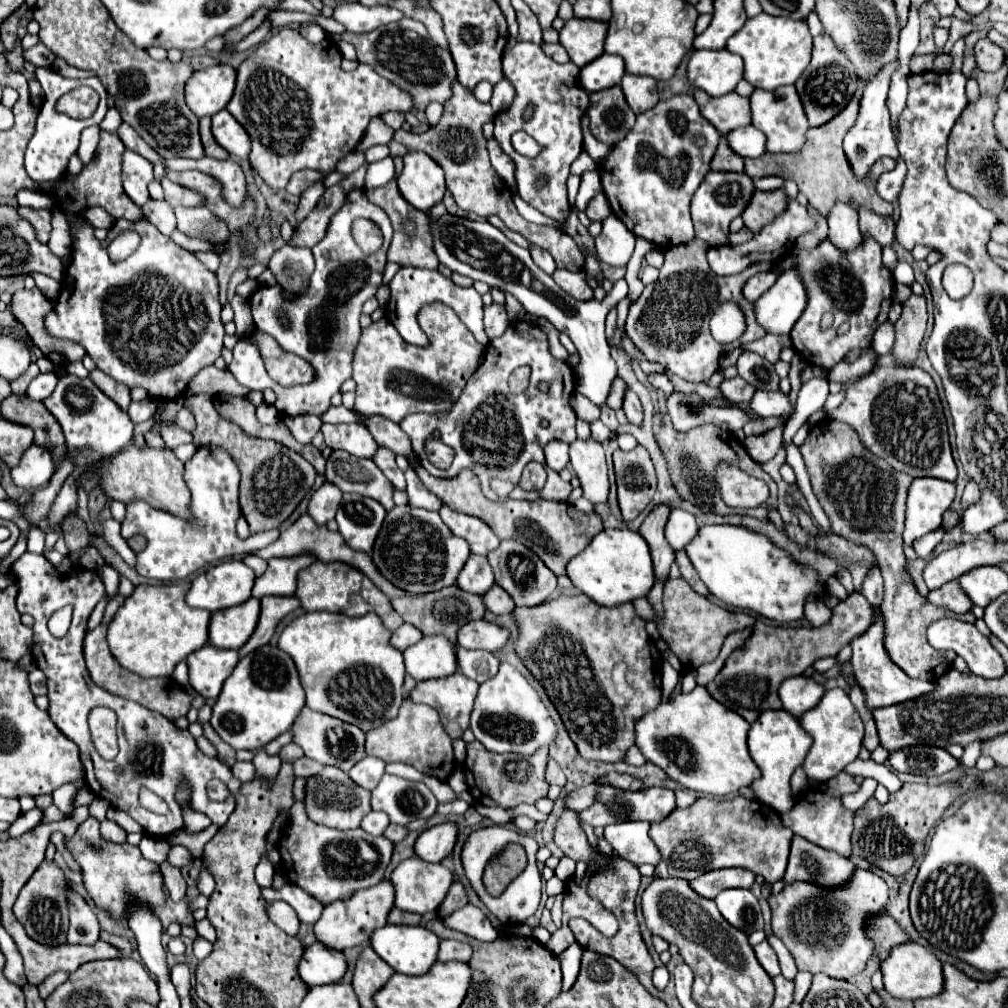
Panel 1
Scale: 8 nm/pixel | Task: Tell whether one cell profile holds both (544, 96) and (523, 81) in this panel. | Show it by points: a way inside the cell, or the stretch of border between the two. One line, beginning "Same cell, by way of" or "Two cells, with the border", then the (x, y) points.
Same cell, by way of (533, 89)

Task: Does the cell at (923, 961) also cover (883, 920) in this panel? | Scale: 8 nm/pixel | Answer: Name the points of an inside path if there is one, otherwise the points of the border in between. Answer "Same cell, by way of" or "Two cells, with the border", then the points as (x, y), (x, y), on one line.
Two cells, with the border (881, 962), (882, 960), (885, 960), (888, 957), (890, 950), (894, 946), (909, 941)

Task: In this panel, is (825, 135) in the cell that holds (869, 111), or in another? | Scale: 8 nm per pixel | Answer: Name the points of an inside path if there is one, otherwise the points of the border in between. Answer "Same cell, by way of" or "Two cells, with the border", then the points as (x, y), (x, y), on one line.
Two cells, with the border (865, 83), (865, 88), (859, 101), (857, 120), (844, 136), (843, 149), (847, 163), (850, 165), (851, 173), (859, 181), (864, 180), (868, 176)

